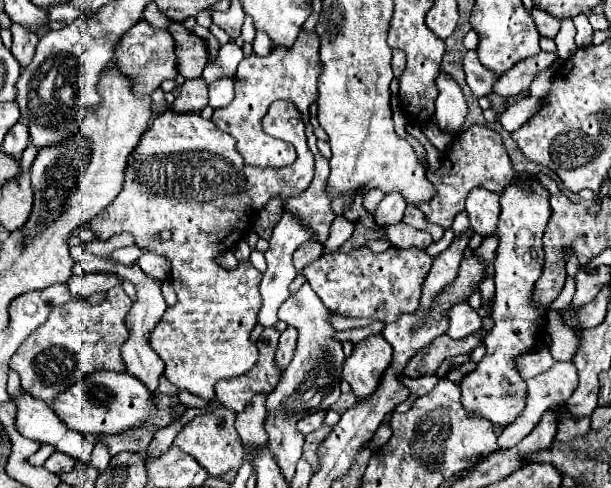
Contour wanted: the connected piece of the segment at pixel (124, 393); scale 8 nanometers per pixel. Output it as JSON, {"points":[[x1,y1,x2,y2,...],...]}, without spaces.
{"points":[[114,371,90,373,86,379,78,381,64,393,56,395,56,399,52,401,52,409,68,429,74,429,82,435,120,433,150,419,156,411,154,395,136,377]]}

